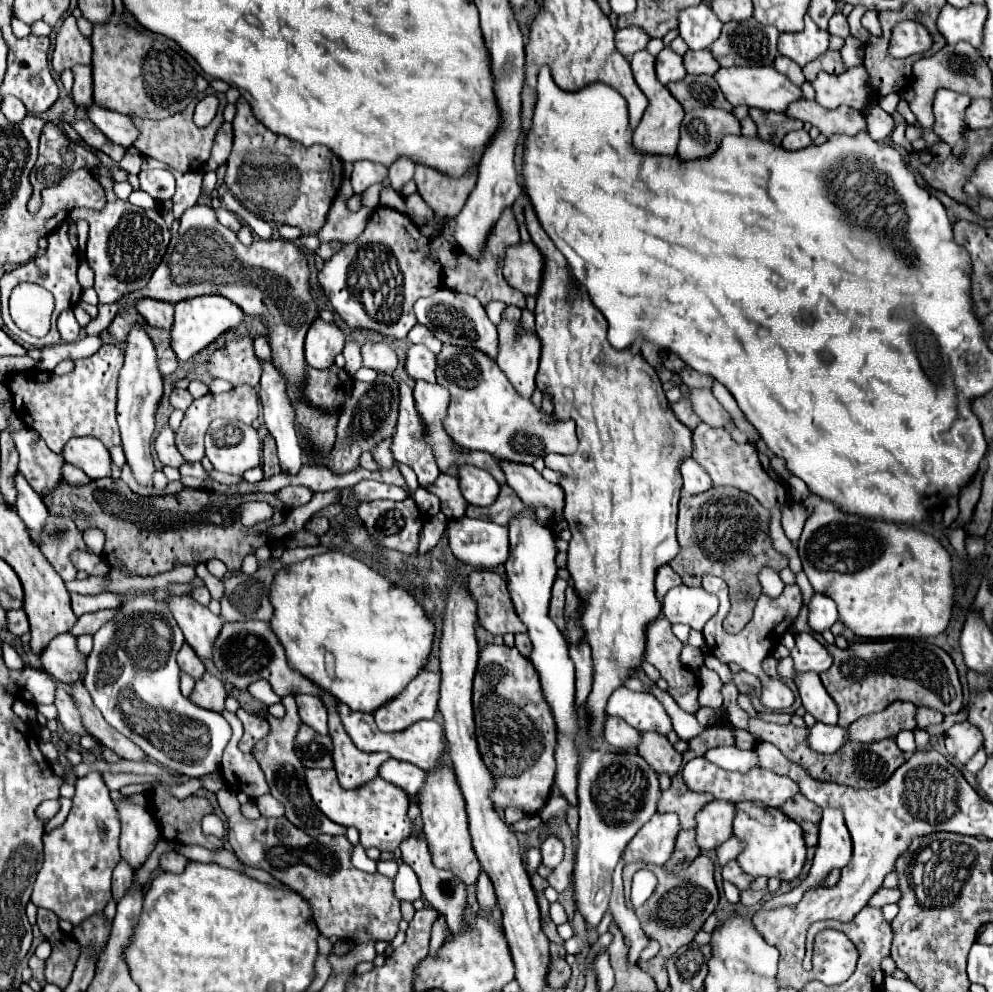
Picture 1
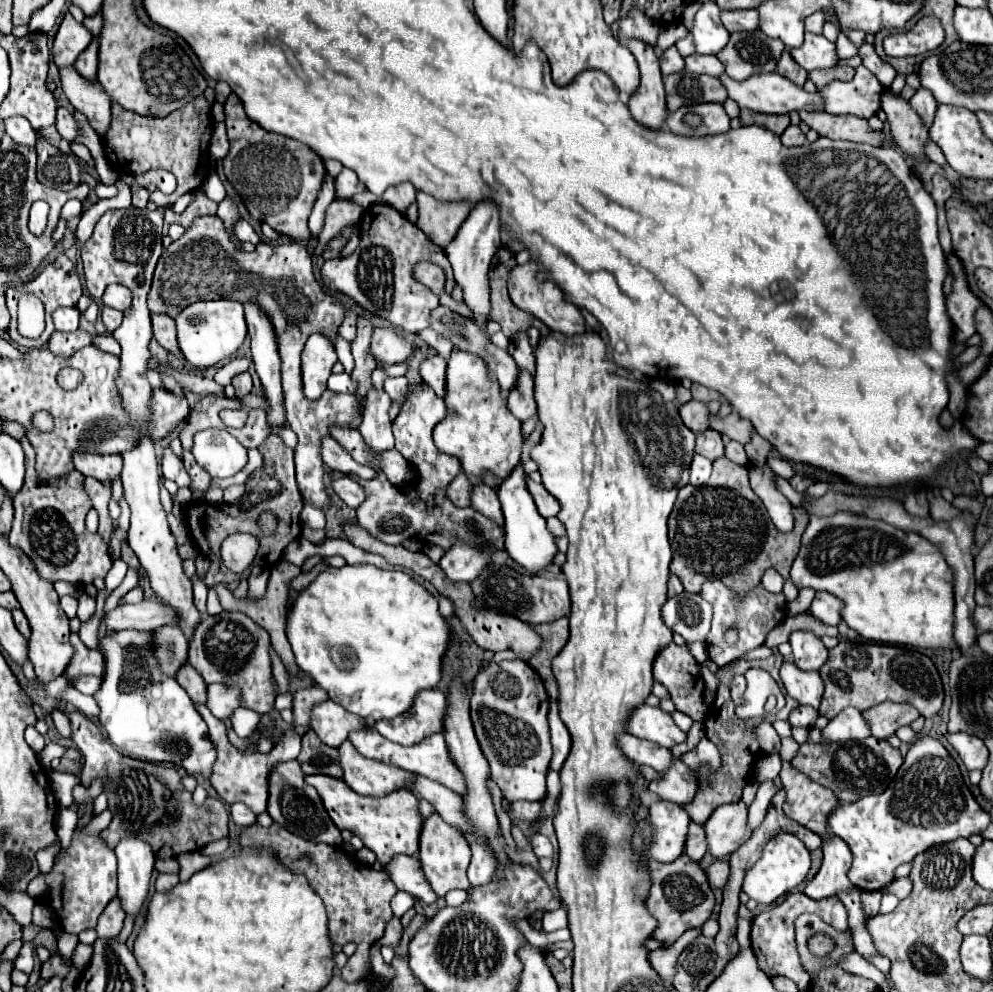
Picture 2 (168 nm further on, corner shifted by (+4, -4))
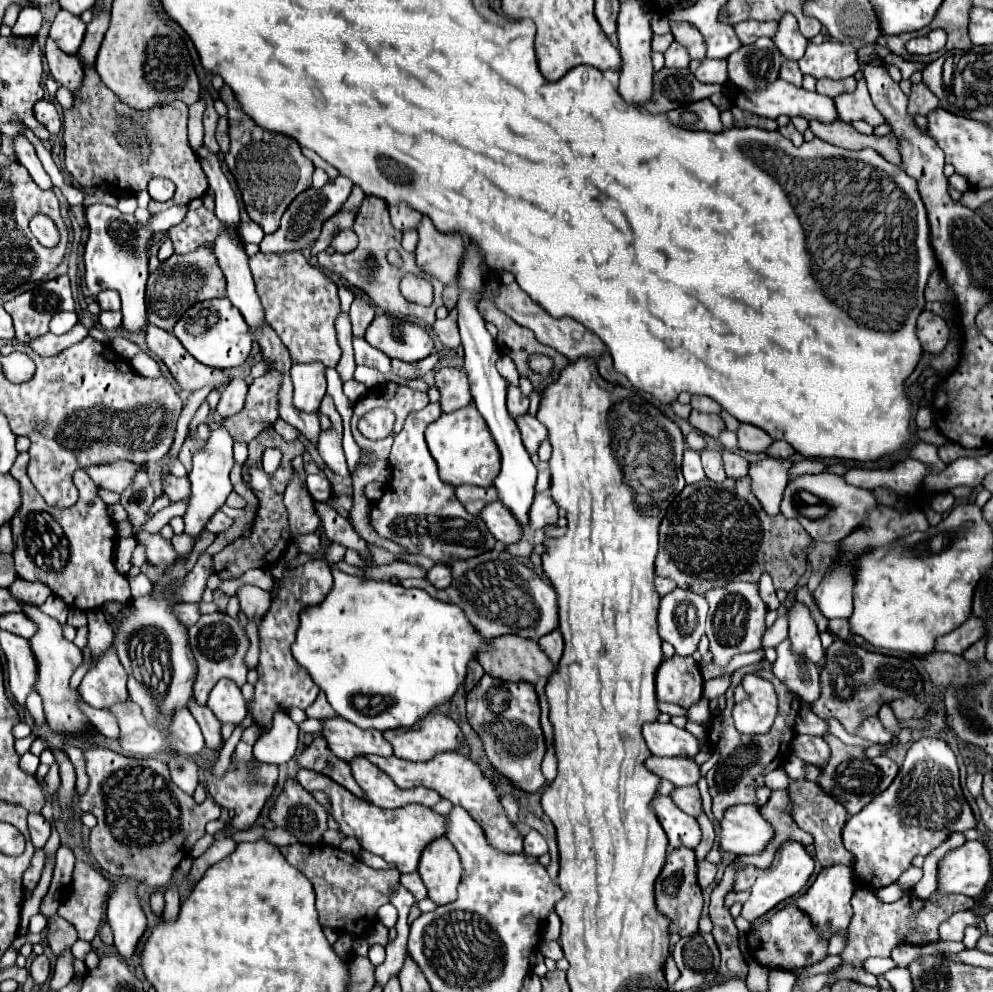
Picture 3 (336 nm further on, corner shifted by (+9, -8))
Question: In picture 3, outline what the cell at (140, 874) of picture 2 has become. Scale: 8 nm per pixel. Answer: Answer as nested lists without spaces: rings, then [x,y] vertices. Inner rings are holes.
[[[116,884],[108,900],[106,922],[114,932],[114,948],[122,958],[132,958],[138,940],[146,932],[146,916],[140,908],[136,888],[130,884]]]

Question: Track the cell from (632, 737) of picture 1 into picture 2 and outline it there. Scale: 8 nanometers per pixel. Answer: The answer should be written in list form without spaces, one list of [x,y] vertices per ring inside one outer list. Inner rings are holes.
[[[619,734],[617,744],[619,744],[621,752],[629,760],[633,760],[637,764],[647,764],[657,772],[665,772],[673,762],[673,756],[671,756],[671,752],[667,748],[655,746],[653,742],[635,738],[631,734]]]

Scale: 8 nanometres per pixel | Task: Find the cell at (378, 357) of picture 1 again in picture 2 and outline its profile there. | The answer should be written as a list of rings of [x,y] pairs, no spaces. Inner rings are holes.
[[[379,326],[373,330],[371,338],[371,354],[375,360],[383,364],[401,364],[413,352],[413,346],[393,328],[393,326]]]

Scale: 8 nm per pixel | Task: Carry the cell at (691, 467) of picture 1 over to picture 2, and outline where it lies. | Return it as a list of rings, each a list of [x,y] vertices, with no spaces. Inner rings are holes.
[[[695,454],[693,456],[693,462],[691,462],[691,478],[689,478],[689,484],[703,486],[709,476],[711,476],[711,462],[707,458]]]

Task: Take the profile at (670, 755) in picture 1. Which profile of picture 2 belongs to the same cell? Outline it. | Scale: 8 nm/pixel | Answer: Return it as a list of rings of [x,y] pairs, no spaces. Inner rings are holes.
[[[675,758],[671,764],[671,770],[659,774],[659,778],[649,782],[649,790],[659,794],[663,800],[675,802],[675,804],[687,804],[695,796],[697,782],[691,770]]]

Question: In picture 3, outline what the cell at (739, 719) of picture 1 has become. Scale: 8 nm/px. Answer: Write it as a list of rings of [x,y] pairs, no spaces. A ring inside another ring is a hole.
[[[798,780],[792,782],[790,790],[790,800],[792,800],[792,816],[798,822],[798,826],[814,836],[814,846],[816,846],[816,858],[822,864],[822,868],[830,868],[834,864],[844,864],[852,866],[854,856],[848,852],[842,844],[842,828],[848,822],[848,812],[846,808],[840,806],[838,800],[834,800],[830,794],[826,794],[816,782],[806,782],[800,784]]]

